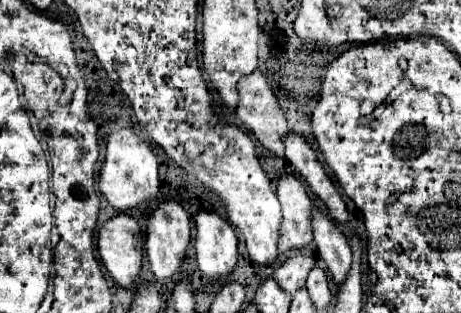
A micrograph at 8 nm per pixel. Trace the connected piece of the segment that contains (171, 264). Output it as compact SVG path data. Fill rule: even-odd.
M166 198L148 218L146 228L146 254L150 268L158 282L164 282L168 276L176 274L180 268L180 260L186 256L186 248L190 244L190 216L182 208L182 204L174 198Z

